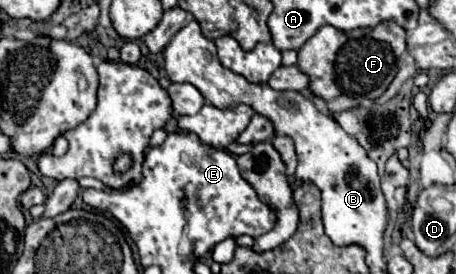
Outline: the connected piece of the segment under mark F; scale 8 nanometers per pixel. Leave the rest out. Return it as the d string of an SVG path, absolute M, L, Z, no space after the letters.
M390 23L376 25L372 29L354 29L344 33L330 25L322 27L312 39L298 51L298 69L308 75L308 89L326 101L332 113L342 113L358 107L364 97L378 99L384 95L398 71L398 59L406 51L406 31L400 27L400 35L392 31Z

